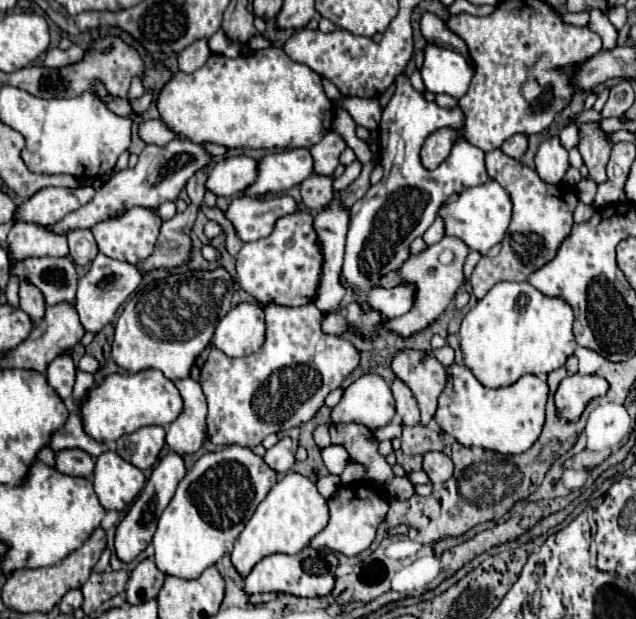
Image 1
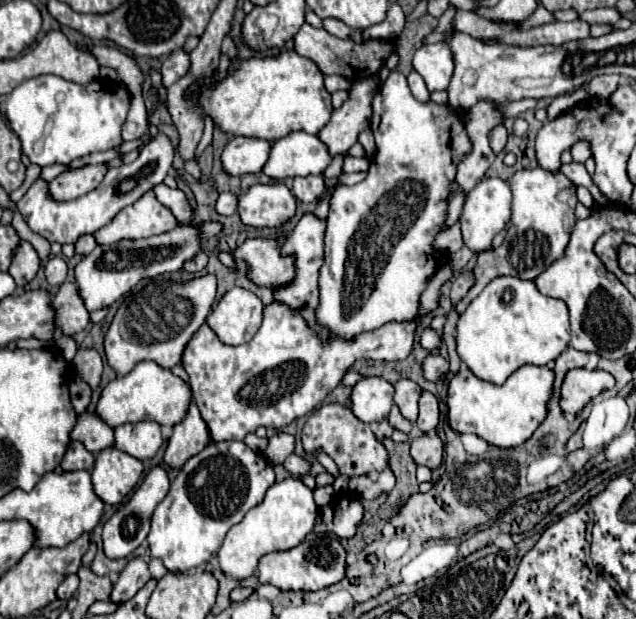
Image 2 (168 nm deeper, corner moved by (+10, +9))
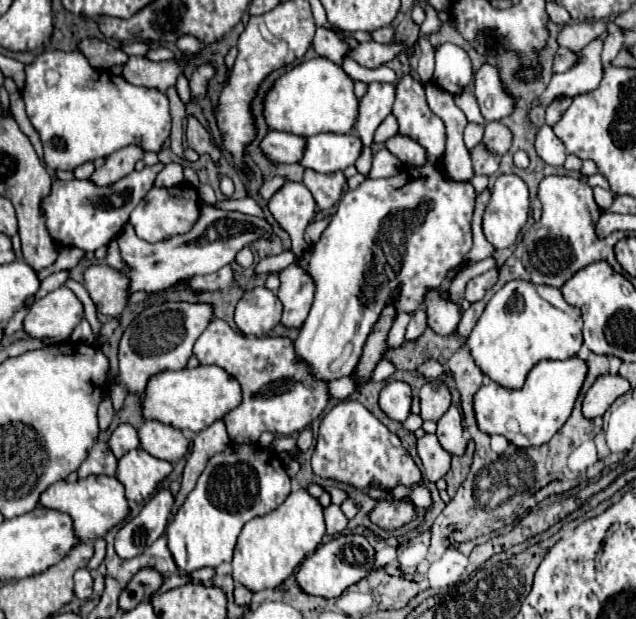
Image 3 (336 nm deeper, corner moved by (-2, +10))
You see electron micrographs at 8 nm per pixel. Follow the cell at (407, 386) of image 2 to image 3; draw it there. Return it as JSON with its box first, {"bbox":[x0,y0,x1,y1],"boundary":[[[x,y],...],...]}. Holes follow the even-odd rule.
{"bbox":[418,380,450,422],"boundary":[[[442,380],[426,382],[420,388],[418,398],[420,398],[420,408],[422,408],[422,412],[420,412],[422,420],[434,420],[436,422],[450,406],[450,392]]]}

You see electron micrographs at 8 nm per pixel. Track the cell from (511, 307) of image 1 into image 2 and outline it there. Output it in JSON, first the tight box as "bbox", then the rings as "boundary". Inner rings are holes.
{"bbox":[456,277,570,385],"boundary":[[[496,277],[492,283],[488,283],[460,315],[456,329],[460,359],[478,379],[494,385],[504,385],[506,379],[522,365],[552,363],[570,343],[566,303],[542,295],[534,281],[522,281],[516,277]],[[506,289],[508,303],[504,301]]]}

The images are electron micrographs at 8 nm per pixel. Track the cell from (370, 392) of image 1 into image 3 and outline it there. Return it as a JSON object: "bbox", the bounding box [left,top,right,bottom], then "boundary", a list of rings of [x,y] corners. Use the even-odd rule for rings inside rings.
{"bbox":[378,382,412,422],"boundary":[[[388,382],[378,398],[378,404],[382,408],[382,412],[396,420],[396,422],[404,422],[406,416],[410,414],[410,404],[412,404],[412,390],[406,382]]]}

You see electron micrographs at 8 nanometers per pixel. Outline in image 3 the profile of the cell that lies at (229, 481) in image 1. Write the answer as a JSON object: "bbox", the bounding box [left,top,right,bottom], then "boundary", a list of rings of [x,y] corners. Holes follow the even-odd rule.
{"bbox":[166,444,290,572],"boundary":[[[230,444],[224,452],[214,454],[208,460],[204,472],[198,478],[198,484],[186,496],[184,504],[178,508],[178,512],[174,514],[172,522],[166,528],[166,540],[168,540],[168,548],[172,552],[174,562],[184,572],[192,572],[204,566],[216,568],[224,562],[230,562],[232,550],[236,546],[236,538],[242,526],[254,516],[264,516],[272,512],[276,506],[284,502],[284,496],[288,496],[288,492],[290,492],[290,476],[286,474],[284,462],[278,454],[258,444]]]}

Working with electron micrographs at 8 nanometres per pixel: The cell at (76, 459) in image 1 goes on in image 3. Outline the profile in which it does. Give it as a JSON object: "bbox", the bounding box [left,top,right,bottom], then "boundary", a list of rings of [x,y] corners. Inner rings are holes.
{"bbox":[78,438,118,478],"boundary":[[[98,438],[96,444],[92,446],[88,458],[80,464],[78,476],[80,476],[80,478],[92,476],[92,474],[114,476],[114,472],[116,472],[116,462],[118,462],[118,460],[112,456],[106,440],[104,440],[104,438]]]}

